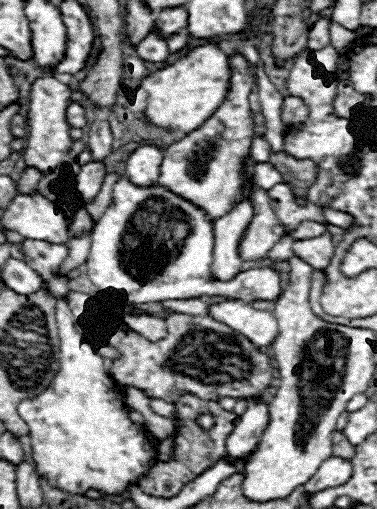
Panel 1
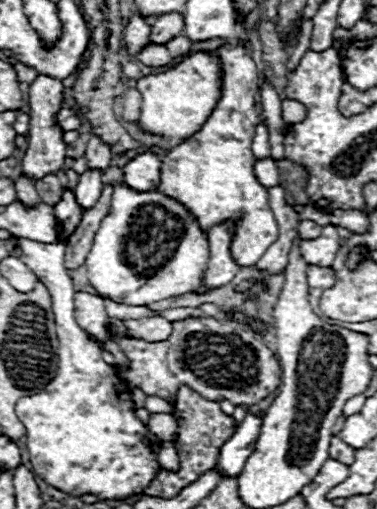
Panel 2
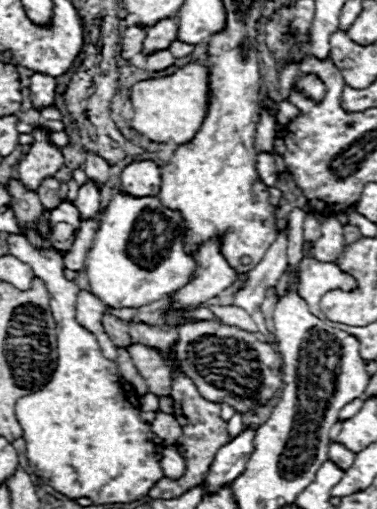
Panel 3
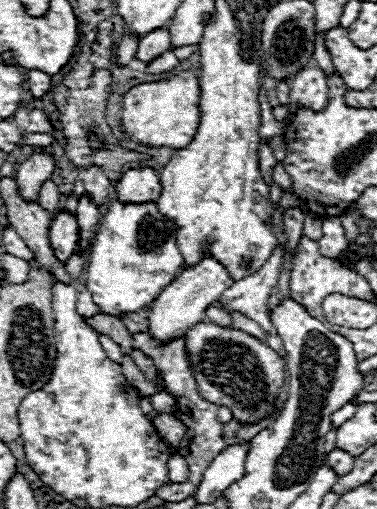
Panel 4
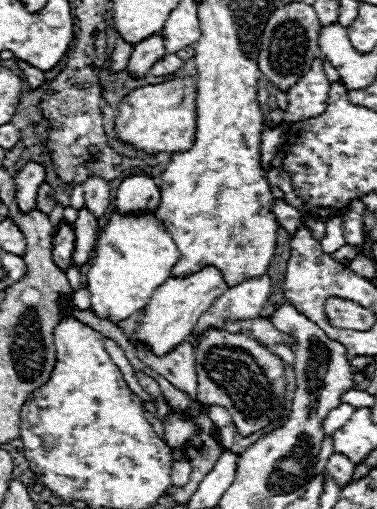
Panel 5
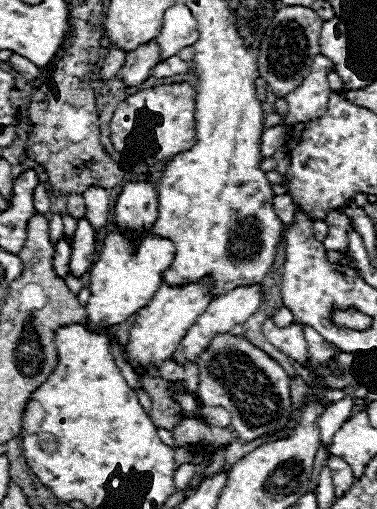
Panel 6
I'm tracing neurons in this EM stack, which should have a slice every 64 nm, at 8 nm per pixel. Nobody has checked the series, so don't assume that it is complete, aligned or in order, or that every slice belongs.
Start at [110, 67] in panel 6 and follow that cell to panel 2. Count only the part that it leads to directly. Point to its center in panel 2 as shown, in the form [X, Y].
[138, 32]

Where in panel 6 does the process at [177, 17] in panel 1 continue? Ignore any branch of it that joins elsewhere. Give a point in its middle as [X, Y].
[138, 65]

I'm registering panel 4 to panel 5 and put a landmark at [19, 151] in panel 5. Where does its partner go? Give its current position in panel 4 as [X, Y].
[19, 151]

